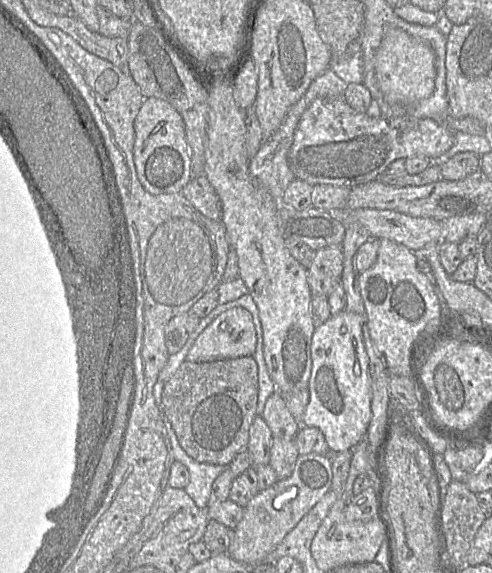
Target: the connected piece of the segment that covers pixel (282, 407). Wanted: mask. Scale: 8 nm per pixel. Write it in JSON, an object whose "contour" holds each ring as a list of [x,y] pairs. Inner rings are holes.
{"contour":[[[278,390],[267,399],[262,418],[271,430],[273,438],[294,439],[301,428],[288,410]]]}

